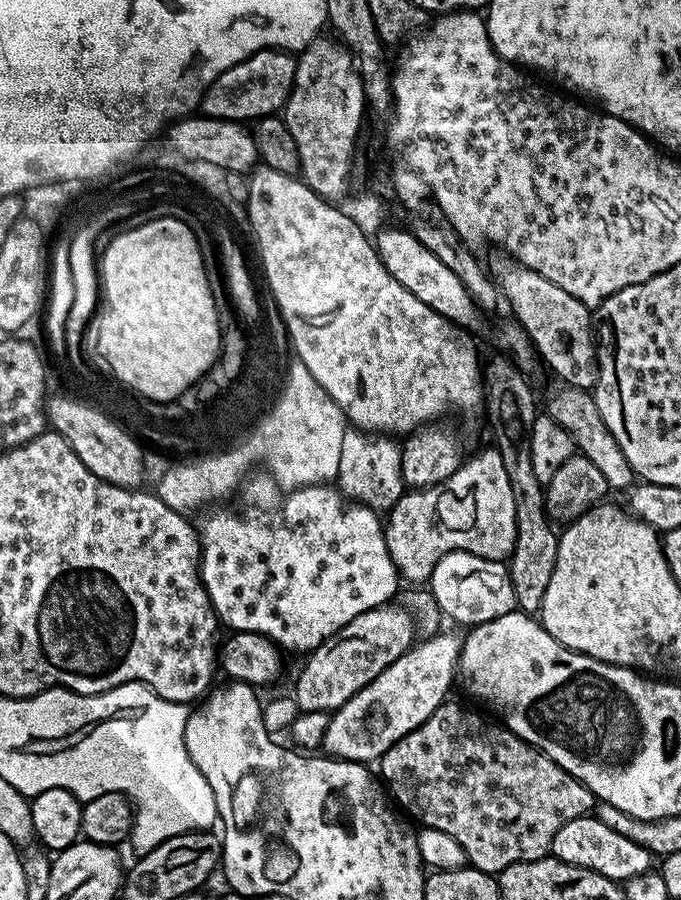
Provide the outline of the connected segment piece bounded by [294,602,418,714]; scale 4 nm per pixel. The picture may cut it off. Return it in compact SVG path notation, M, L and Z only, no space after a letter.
M389 602L382 608L366 610L366 614L358 614L342 630L338 630L326 642L322 642L313 652L307 653L304 665L296 676L296 692L294 699L296 707L301 713L324 712L331 714L341 708L358 690L362 690L390 662L394 662L400 655L408 651L417 639L416 623L413 615L404 606L397 606Z

